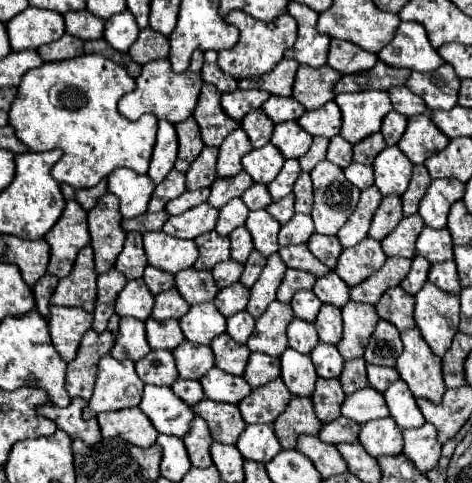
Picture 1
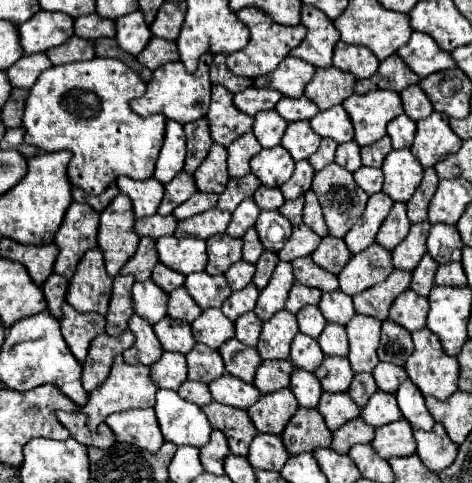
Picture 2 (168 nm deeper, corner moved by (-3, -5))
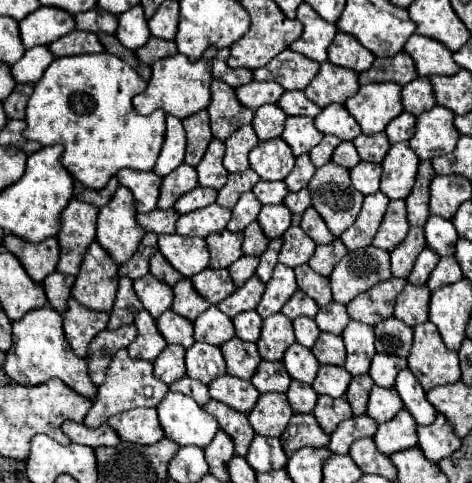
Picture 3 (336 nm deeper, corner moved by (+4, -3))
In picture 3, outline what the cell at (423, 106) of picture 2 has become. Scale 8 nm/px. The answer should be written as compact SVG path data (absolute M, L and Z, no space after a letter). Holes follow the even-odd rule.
M416 78L410 84L406 84L402 88L402 104L404 104L404 110L414 116L420 116L422 112L434 108L436 98L434 98L430 78Z

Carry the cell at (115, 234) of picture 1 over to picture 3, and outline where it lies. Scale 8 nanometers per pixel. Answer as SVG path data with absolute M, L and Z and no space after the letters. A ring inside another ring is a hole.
M120 186L116 190L116 194L112 196L112 200L100 208L98 214L98 232L96 232L96 240L100 242L100 246L112 256L114 262L124 264L126 260L132 258L132 254L138 250L138 244L142 240L142 236L146 234L146 230L140 230L138 222L136 222L136 204L134 204L134 196L128 188Z

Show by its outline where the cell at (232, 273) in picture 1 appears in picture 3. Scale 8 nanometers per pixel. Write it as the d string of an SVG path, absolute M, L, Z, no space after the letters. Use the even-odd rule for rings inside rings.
M242 256L228 268L230 274L232 274L232 280L236 282L236 286L242 286L256 272L258 262L260 262L258 256Z

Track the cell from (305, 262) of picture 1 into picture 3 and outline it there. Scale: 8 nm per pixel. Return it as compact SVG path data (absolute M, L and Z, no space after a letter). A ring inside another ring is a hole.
M308 264L294 268L294 272L296 272L298 288L302 292L306 292L310 298L314 298L320 308L324 308L332 302L332 292L330 292L330 280L328 278L316 274Z

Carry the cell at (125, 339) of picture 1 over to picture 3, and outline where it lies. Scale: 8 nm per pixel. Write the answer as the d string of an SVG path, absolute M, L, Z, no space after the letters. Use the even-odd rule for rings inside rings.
M140 310L134 318L134 324L138 328L138 346L140 346L140 358L142 360L150 360L154 362L158 358L158 354L166 348L166 340L162 338L158 326L156 326L156 320L150 316L150 312L146 310Z

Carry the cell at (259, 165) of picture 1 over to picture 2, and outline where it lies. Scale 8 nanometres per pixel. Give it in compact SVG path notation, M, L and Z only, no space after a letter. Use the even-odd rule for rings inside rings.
M283 146L261 150L255 158L251 158L251 172L265 186L281 186L291 178L293 168L295 168L295 162Z

